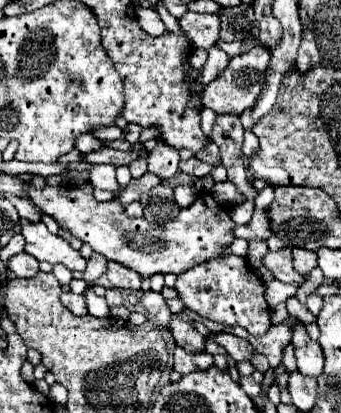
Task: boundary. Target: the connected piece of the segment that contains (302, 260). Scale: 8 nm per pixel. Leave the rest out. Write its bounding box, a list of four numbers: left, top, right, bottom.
[292,247,318,275]

